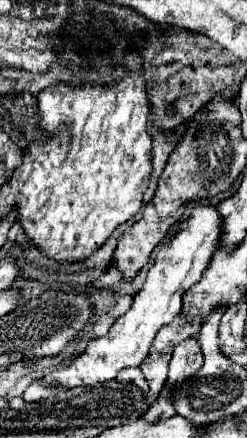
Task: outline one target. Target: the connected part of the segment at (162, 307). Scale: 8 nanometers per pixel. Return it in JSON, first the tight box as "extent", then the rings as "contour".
{"extent":[42,206,224,388],"contour":[[[216,206],[194,208],[192,216],[186,222],[182,222],[180,232],[170,240],[170,244],[164,244],[158,250],[156,260],[148,270],[148,278],[142,290],[134,296],[130,310],[112,324],[112,328],[104,338],[94,338],[88,344],[88,348],[66,370],[56,370],[44,376],[42,382],[46,386],[58,384],[64,388],[94,386],[96,382],[114,380],[122,368],[140,366],[142,360],[148,356],[150,344],[158,334],[158,330],[180,314],[182,294],[202,278],[202,272],[208,268],[214,252],[218,252],[222,226],[224,220],[218,214]]]}

